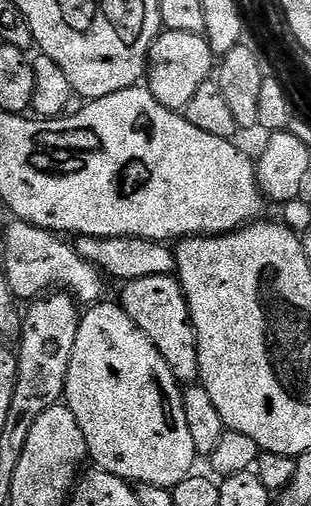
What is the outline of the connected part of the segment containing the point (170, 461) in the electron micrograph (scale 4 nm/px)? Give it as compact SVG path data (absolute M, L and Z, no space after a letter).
M96 303L90 306L79 318L77 339L73 343L73 355L69 359L69 371L63 388L65 404L68 409L73 411L77 423L81 427L81 435L85 435L88 458L92 462L95 460L94 464L98 468L105 470L109 475L117 475L125 482L134 483L136 486L156 485L172 490L184 479L192 476L194 469L191 468L194 467L195 461L197 462L197 454L193 447L193 435L189 435L189 423L185 423L185 407L183 406L181 386L175 380L173 371L169 371L169 363L165 363L165 359L161 359L161 351L157 351L157 347L153 347L153 343L147 338L145 331L141 331L141 327L137 327L137 323L133 323L133 319L129 319L129 315L125 315L122 304L103 304Z

